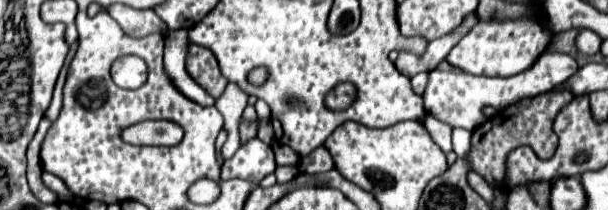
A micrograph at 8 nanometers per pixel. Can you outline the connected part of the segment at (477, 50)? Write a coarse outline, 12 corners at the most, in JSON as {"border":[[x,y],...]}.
{"border":[[535,17],[479,21],[447,61],[471,75],[517,75],[551,31]]}

